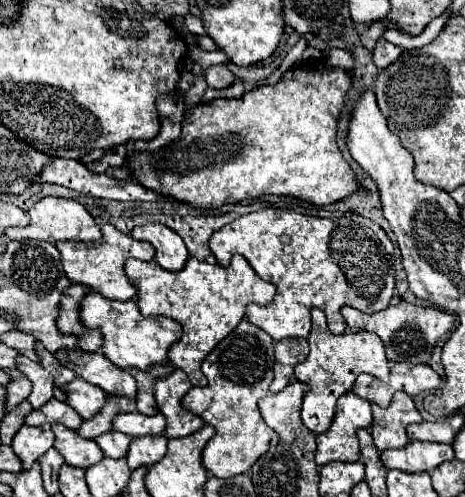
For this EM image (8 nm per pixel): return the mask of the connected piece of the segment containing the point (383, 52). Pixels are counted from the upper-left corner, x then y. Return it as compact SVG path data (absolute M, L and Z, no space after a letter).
M380 37L380 39L376 41L374 51L372 51L372 61L374 61L374 65L376 65L378 69L384 69L384 67L388 67L390 63L394 63L400 53L402 53L402 49L400 49L398 45L392 45L392 43L388 43L386 39Z

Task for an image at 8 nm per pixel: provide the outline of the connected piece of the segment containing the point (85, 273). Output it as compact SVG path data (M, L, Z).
M102 223L100 229L102 229L102 239L96 241L96 243L70 243L70 241L56 243L58 251L62 253L64 273L72 283L86 285L88 289L92 289L92 291L96 291L96 293L100 293L108 299L118 299L118 301L134 299L136 289L132 287L128 277L124 275L124 263L130 257L134 257L134 259L154 259L154 247L150 243L136 241L132 235L118 231L110 223Z

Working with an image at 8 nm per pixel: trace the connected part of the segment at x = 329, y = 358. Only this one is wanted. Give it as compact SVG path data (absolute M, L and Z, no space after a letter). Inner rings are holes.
M318 308L311 310L311 318L312 330L308 335L310 353L302 363L294 365L294 375L298 381L304 381L310 387L310 391L304 395L302 421L312 433L320 435L328 431L332 423L338 397L352 389L360 373L370 373L382 381L388 381L388 359L378 335L368 331L358 331L358 333L346 331L342 335L332 335L328 330L324 312Z

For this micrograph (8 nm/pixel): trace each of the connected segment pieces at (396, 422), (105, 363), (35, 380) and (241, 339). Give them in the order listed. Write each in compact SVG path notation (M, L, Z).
M398 391L386 409L372 405L372 413L374 421L370 427L370 435L380 451L404 447L408 443L406 427L410 423L422 421L420 413L414 407L412 397L406 395L404 391Z
M80 347L72 349L58 349L54 357L68 369L72 369L78 377L84 381L98 385L102 391L110 395L122 395L122 397L136 397L136 379L124 371L112 365L100 351L88 353Z
M18 355L18 361L16 361L16 367L20 373L24 373L30 383L32 383L32 393L28 395L28 401L34 409L40 409L46 401L52 399L52 393L54 393L54 383L52 383L52 377L50 373L40 365L40 363L34 363L30 361L28 357L24 355Z
M242 319L242 323L222 339L202 363L202 373L208 377L208 385L190 389L184 395L182 407L216 429L202 453L202 465L214 477L228 479L246 473L260 455L278 443L276 431L264 423L256 405L268 393L274 363L272 339L262 329L256 329L248 319Z

